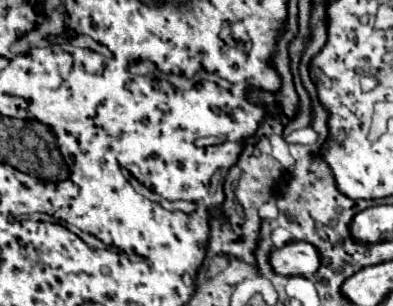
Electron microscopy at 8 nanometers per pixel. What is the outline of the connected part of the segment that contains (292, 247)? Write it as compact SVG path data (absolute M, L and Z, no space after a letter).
M292 241L270 253L270 265L278 275L300 275L312 279L316 265L320 265L320 255L316 249L312 249L312 245L304 241Z

